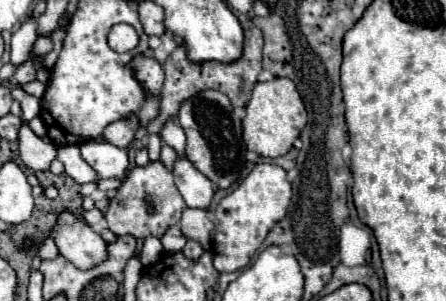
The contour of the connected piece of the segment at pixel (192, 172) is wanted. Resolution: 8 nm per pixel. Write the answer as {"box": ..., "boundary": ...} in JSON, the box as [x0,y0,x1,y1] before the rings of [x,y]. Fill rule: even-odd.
{"box":[174,157,214,209],"boundary":[[[186,157],[176,159],[174,181],[176,181],[176,187],[188,207],[192,207],[192,209],[208,209],[210,207],[212,197],[214,197],[214,185]]]}

